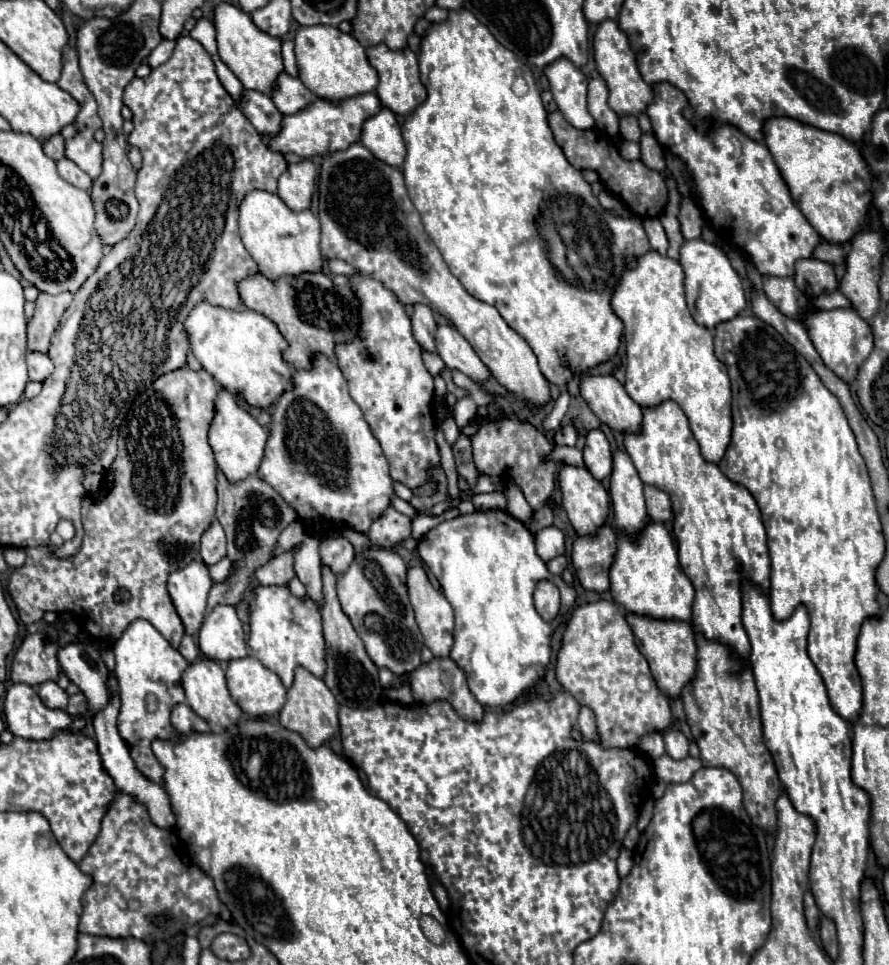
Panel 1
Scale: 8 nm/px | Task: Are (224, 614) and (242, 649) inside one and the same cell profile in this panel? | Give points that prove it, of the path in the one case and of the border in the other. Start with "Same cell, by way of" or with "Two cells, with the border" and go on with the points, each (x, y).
Same cell, by way of (237, 644)

